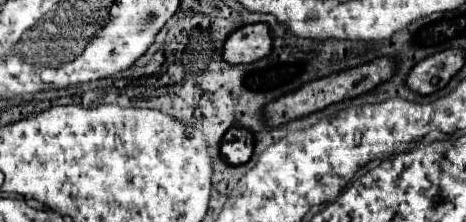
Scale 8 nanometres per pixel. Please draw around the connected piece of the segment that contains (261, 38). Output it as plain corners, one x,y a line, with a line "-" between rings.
249,24
231,32
223,44
227,64
249,64
271,52
271,36
265,24

